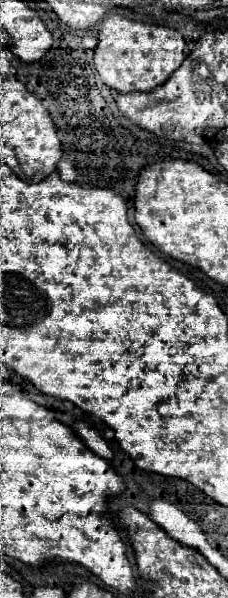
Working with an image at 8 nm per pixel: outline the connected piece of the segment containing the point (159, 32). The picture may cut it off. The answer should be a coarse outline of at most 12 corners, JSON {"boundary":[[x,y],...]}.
{"boundary":[[108,16],[94,64],[116,92],[152,92],[184,62],[174,28]]}

